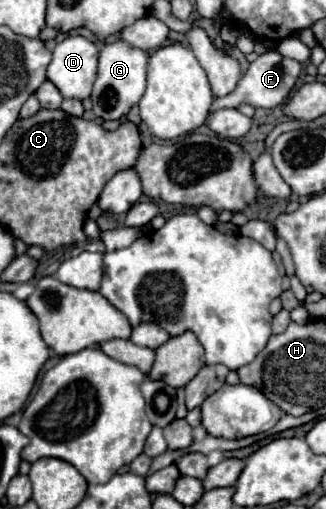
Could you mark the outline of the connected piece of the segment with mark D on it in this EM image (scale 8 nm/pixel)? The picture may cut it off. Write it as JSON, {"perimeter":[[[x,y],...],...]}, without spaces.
{"perimeter":[[[67,36],[53,50],[53,60],[47,66],[47,78],[57,86],[63,98],[85,100],[97,76],[99,48],[83,36]]]}

